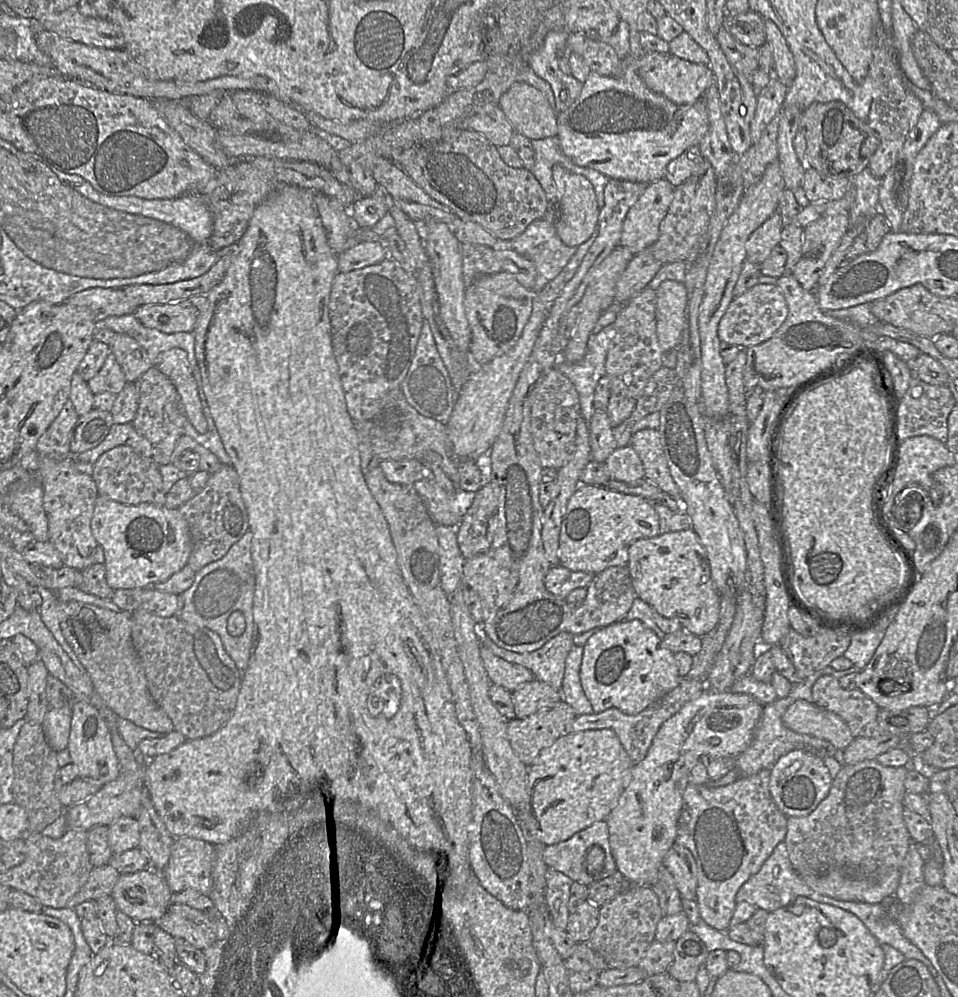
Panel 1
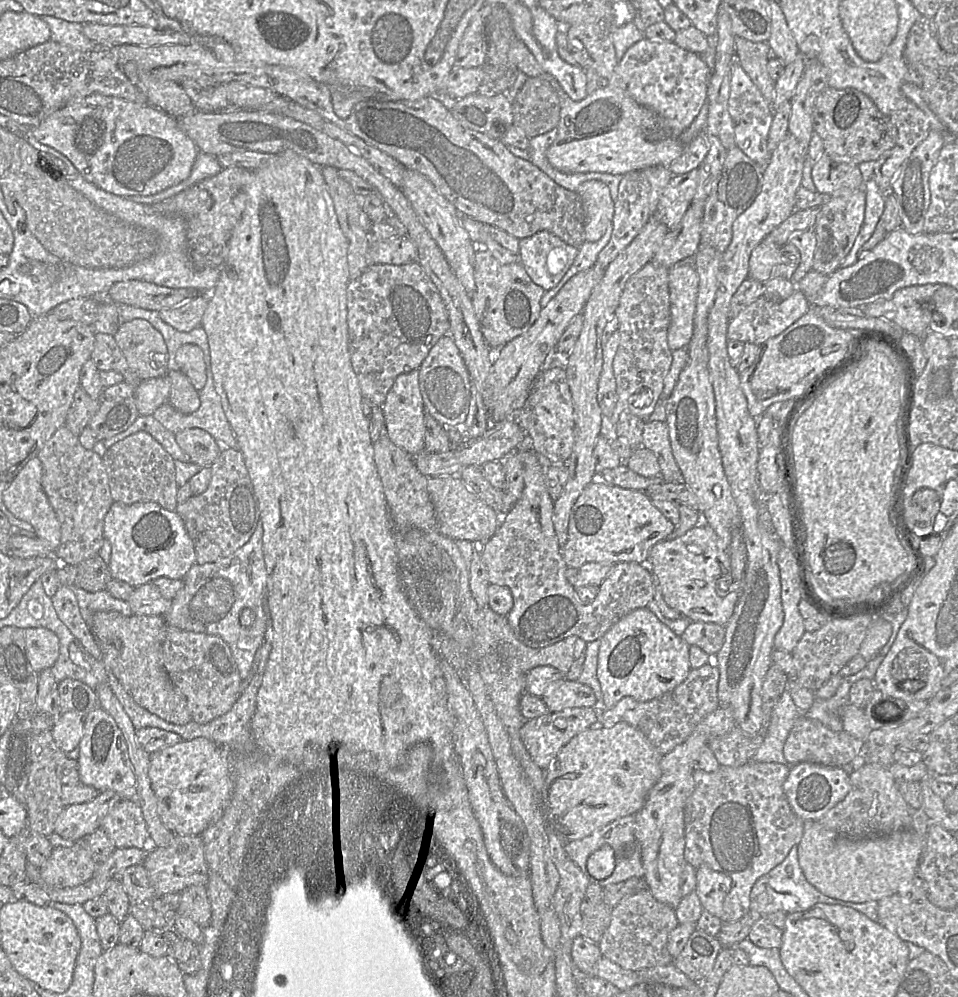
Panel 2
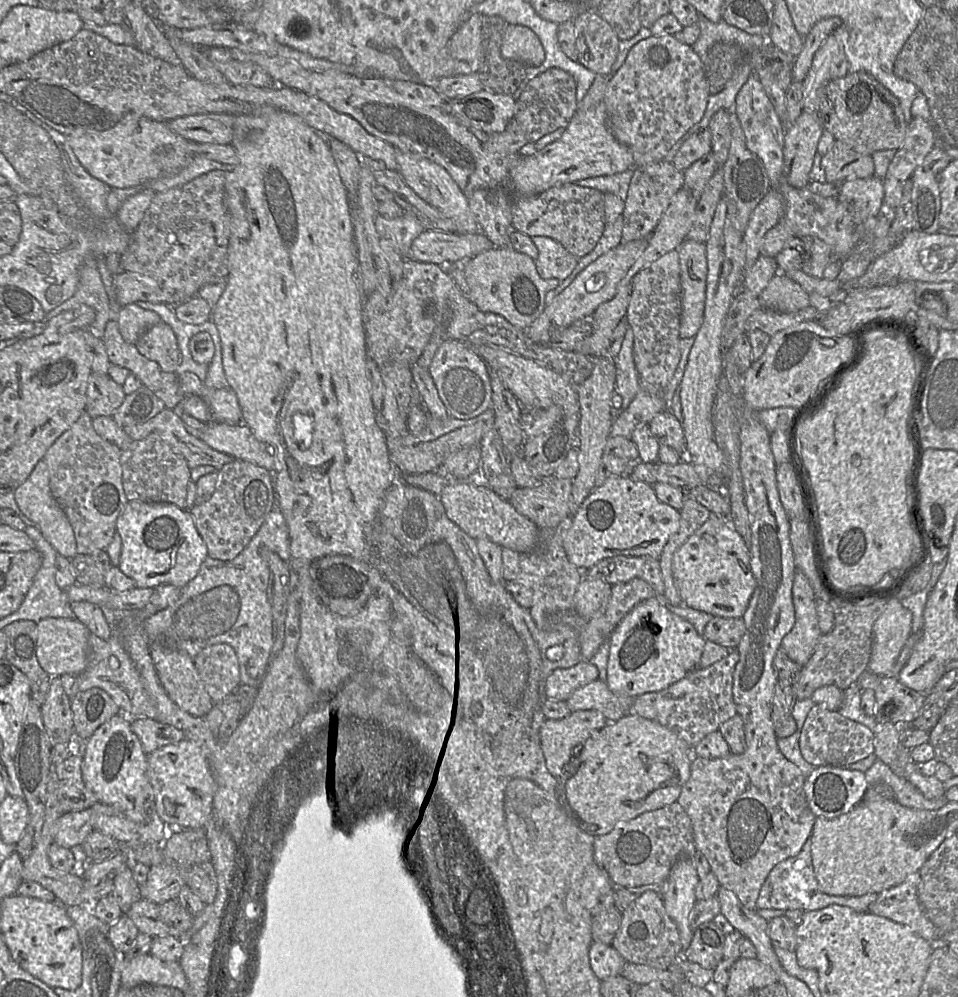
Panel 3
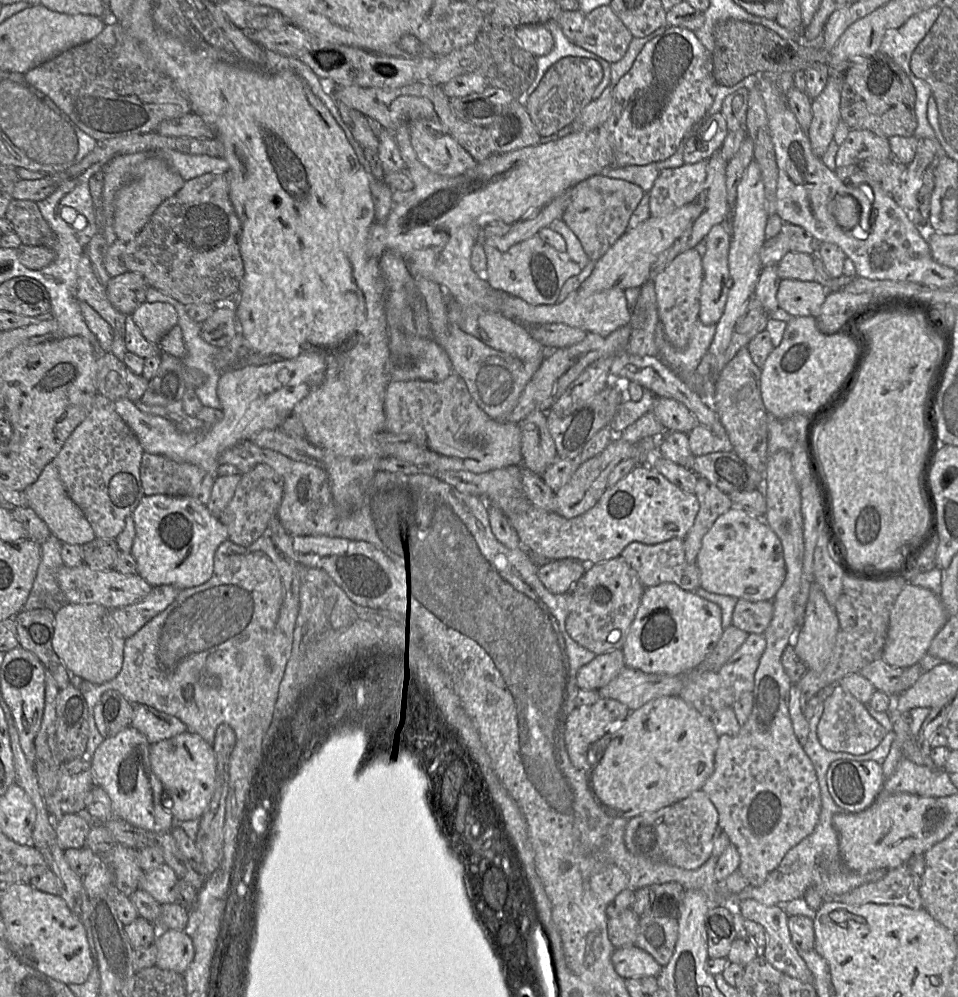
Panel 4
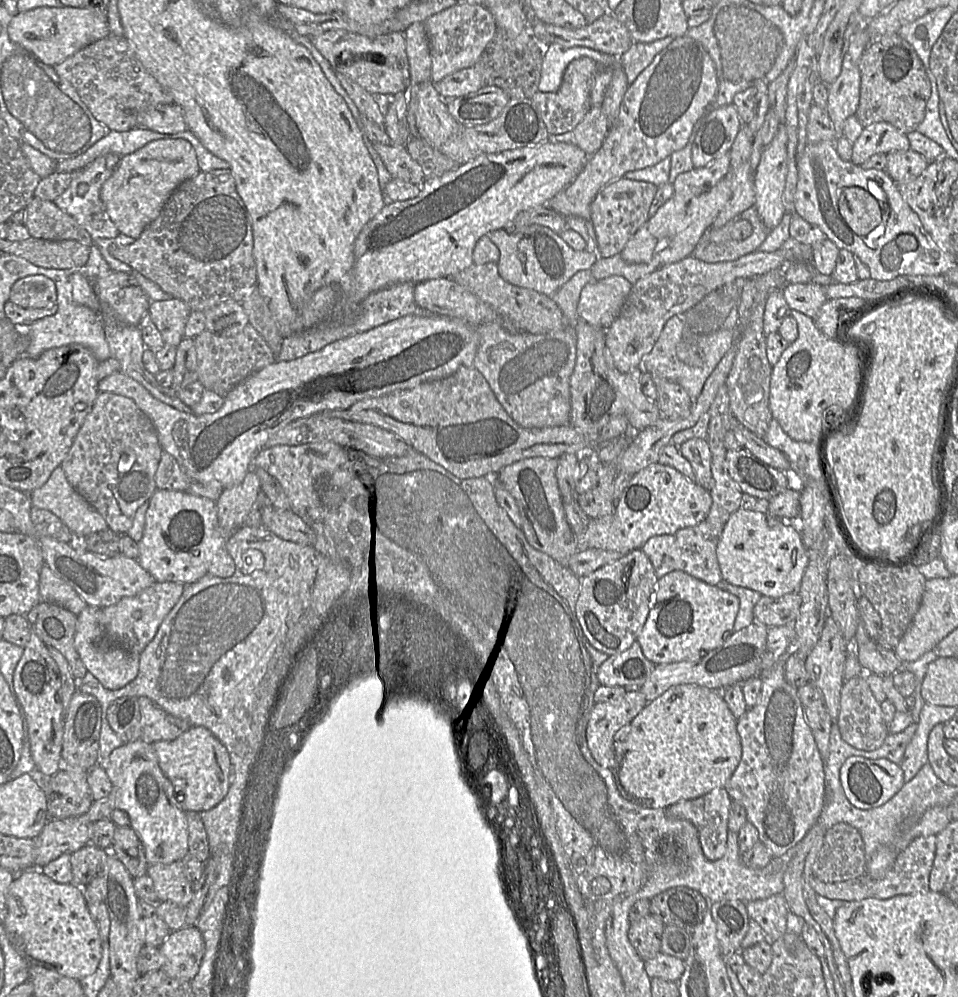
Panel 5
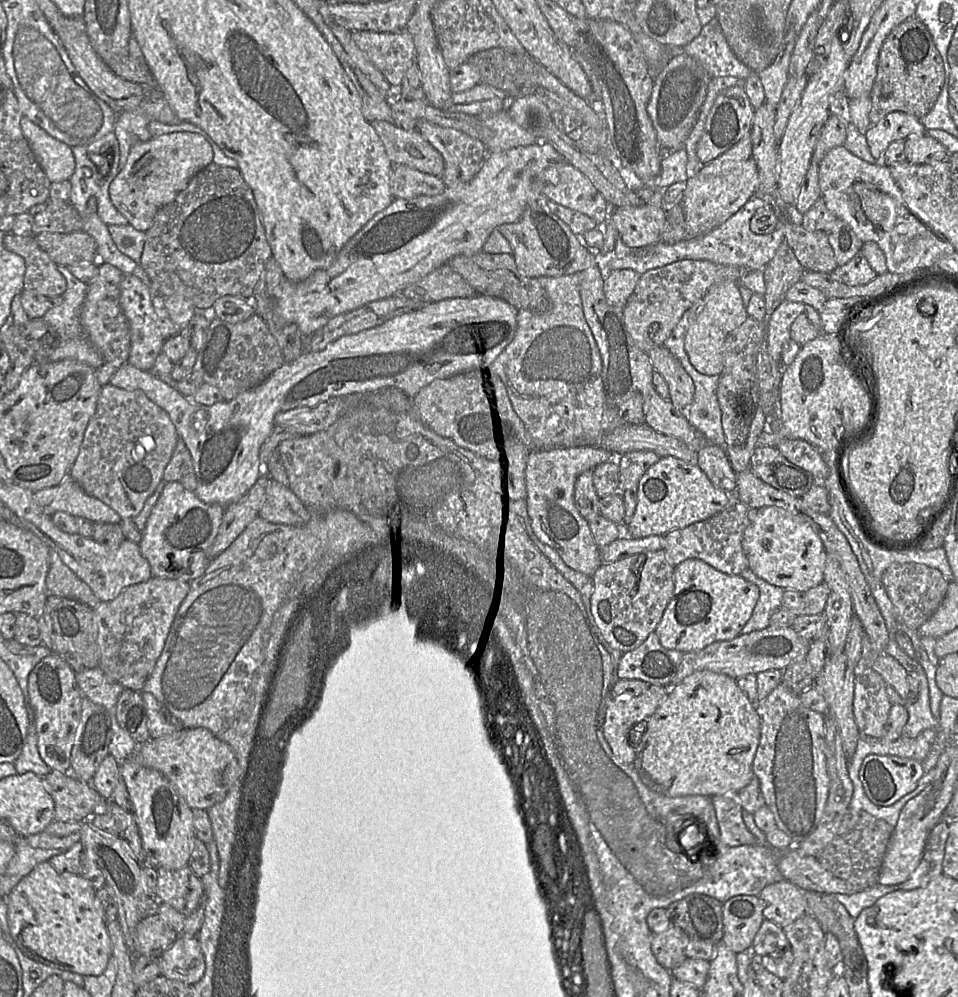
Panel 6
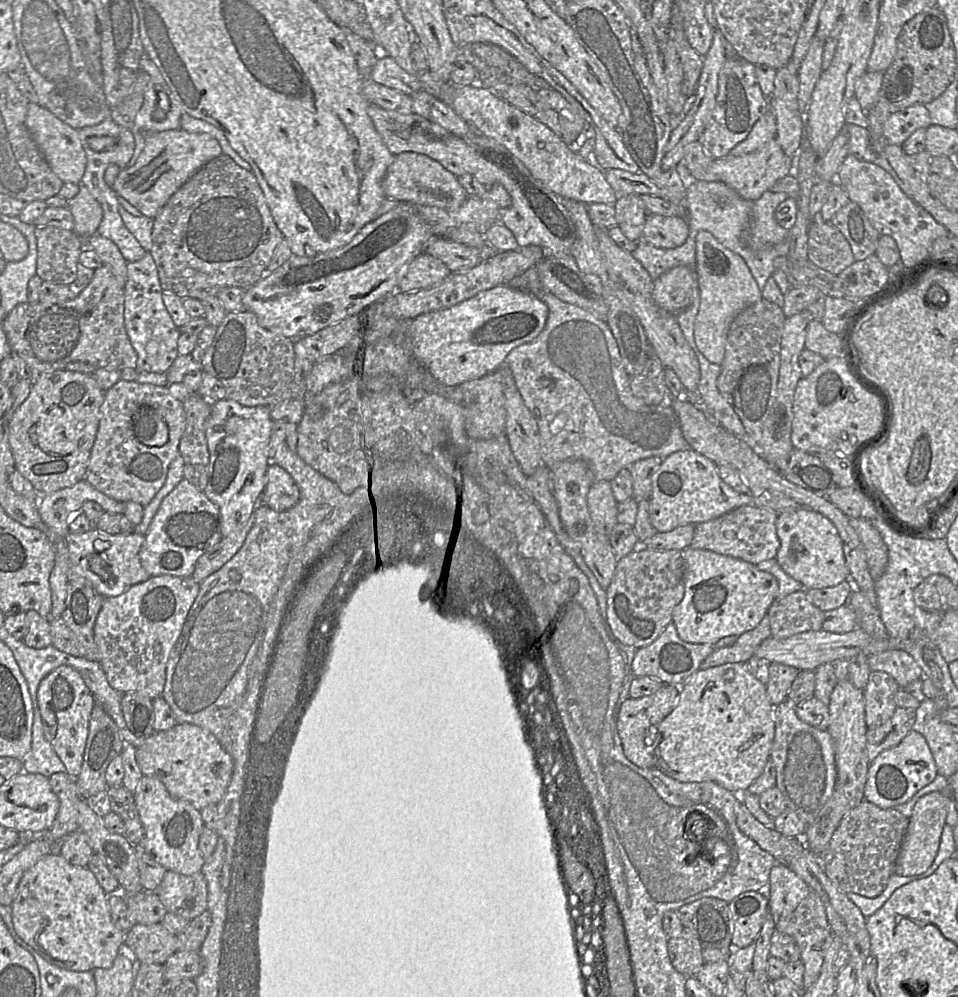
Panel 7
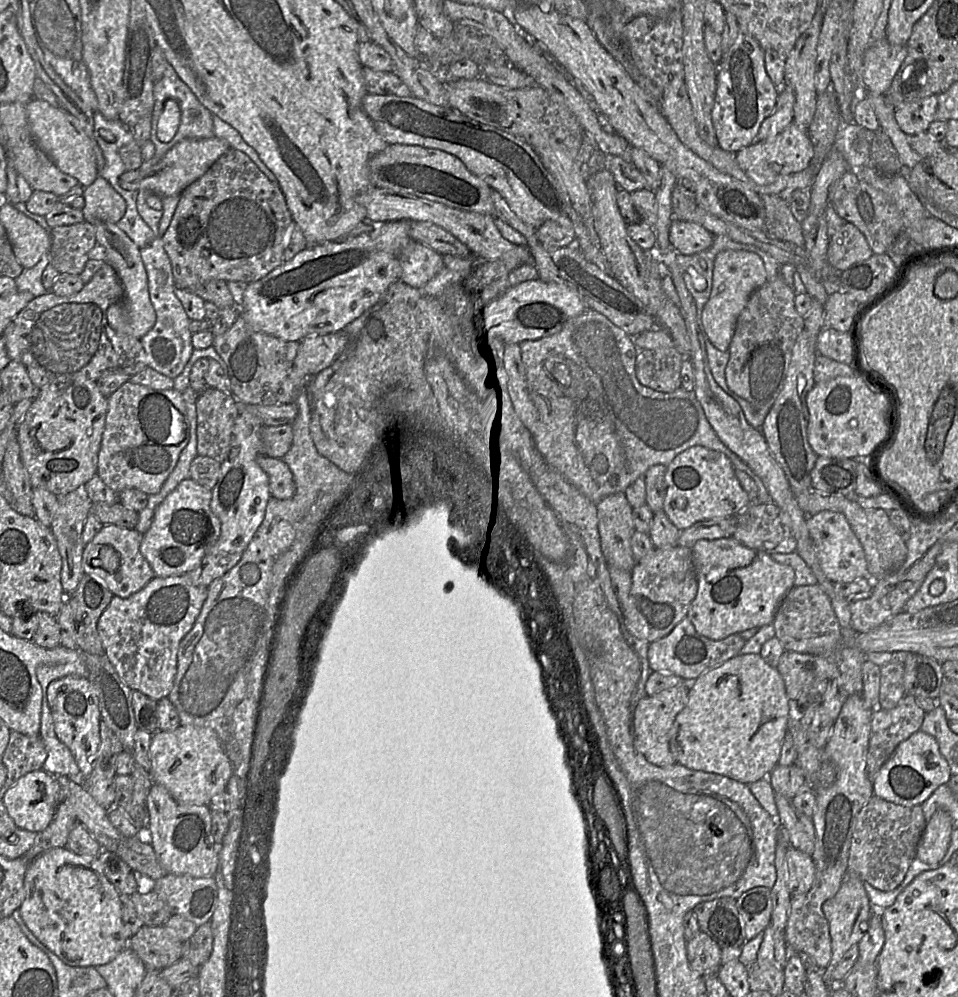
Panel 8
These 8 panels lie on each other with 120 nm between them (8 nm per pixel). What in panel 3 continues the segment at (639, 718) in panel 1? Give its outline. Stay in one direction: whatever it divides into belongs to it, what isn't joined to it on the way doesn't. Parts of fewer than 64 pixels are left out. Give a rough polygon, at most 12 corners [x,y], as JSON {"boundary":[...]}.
{"boundary":[[738,653],[634,698],[653,720],[695,747],[736,714]]}

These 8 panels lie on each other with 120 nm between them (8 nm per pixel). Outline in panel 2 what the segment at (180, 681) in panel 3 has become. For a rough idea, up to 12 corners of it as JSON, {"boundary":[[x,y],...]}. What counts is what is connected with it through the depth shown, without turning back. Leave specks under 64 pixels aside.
{"boundary":[[98,611],[84,621],[106,672],[139,706],[191,721],[164,668],[163,617]]}

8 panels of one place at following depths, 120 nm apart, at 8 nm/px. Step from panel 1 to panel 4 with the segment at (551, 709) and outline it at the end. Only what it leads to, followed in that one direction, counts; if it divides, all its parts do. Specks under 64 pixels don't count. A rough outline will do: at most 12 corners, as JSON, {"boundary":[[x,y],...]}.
{"boundary":[[600,698],[576,707],[565,722],[565,745],[584,771],[589,747],[614,732],[630,713]]}

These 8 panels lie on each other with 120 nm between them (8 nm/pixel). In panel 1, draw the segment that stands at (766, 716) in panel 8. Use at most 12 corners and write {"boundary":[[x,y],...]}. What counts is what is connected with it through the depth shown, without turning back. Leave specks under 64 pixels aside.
{"boundary":[[611,729],[528,766],[516,811],[544,845],[606,820],[635,763]]}

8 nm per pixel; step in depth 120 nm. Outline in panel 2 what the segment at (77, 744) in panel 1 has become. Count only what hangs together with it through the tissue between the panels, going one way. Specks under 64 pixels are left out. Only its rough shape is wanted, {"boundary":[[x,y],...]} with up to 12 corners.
{"boundary":[[83,719],[80,782],[135,799],[136,777],[114,719]]}

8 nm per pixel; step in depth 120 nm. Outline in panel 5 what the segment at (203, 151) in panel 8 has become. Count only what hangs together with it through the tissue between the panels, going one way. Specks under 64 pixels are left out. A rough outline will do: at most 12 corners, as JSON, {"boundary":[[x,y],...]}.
{"boundary":[[186,139],[120,158],[100,197],[136,239],[199,171]]}

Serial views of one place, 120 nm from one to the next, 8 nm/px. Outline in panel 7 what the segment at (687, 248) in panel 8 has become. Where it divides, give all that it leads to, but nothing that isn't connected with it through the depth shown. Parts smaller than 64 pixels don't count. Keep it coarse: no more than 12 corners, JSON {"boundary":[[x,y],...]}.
{"boundary":[[648,214],[641,239],[657,248],[683,245],[685,218]]}

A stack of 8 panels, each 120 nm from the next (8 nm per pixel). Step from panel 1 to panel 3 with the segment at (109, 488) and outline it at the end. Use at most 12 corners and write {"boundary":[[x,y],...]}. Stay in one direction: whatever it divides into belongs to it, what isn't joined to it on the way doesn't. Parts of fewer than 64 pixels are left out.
{"boundary":[[158,435],[122,450],[128,502],[185,509],[191,468]]}

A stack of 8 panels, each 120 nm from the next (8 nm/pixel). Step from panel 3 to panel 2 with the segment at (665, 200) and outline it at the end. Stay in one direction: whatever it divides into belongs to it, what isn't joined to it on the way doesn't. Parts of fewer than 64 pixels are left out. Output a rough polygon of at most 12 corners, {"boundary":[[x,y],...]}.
{"boundary":[[651,166],[623,175],[604,270],[649,223],[672,177]]}

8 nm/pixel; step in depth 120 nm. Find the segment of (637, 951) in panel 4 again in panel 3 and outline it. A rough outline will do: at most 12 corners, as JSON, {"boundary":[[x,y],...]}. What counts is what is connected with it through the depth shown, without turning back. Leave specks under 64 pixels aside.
{"boundary":[[611,945],[590,946],[590,966],[600,980],[620,976],[628,963]]}

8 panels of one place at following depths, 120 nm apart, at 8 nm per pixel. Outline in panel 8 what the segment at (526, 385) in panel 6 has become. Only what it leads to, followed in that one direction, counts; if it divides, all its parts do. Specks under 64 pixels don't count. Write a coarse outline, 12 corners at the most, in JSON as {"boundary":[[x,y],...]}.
{"boundary":[[587,309],[520,347],[532,433],[593,503],[693,446],[724,453],[694,390],[639,382]]}

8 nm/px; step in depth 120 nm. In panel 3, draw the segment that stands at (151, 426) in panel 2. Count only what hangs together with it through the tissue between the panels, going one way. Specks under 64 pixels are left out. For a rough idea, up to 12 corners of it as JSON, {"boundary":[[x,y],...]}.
{"boundary":[[165,408],[127,427],[132,440],[158,435],[191,469],[245,460],[213,448]]}

